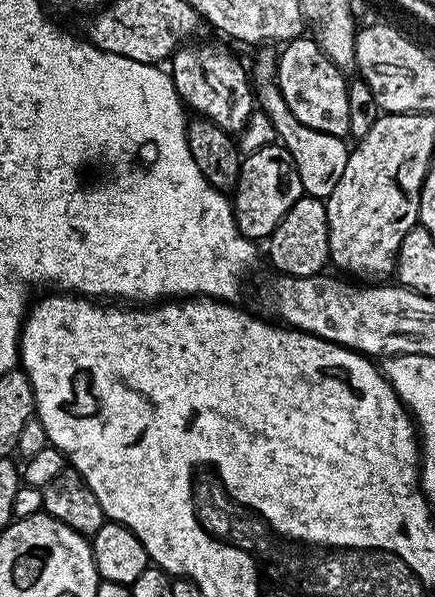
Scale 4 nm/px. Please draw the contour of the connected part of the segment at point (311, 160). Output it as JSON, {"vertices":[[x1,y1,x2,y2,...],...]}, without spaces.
{"vertices":[[263,47,258,50,259,53,255,57,255,66,250,66,249,77,253,82,255,90,255,99,258,108,268,116,269,122,273,123,278,137,278,144,289,151,289,155,293,159,293,163,297,167,297,175,301,175,301,187,304,194,308,197,315,197,318,201,326,202,329,195,333,195,337,182,341,180,341,174,345,171,345,166,349,163,349,155,351,149,348,142,337,135,325,135,321,131,313,131,313,127,305,127,305,123,301,123,301,119,297,119,297,115,293,115,293,111,289,111,289,103,285,103,285,95,281,95,279,90,279,79,277,76,277,57,274,52,270,53,270,48]]}

